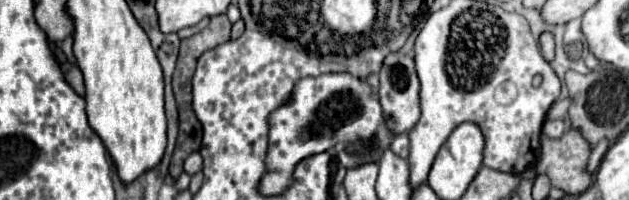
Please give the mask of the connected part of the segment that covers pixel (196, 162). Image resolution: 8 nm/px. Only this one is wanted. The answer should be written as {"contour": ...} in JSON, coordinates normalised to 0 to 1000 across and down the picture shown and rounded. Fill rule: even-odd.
{"contour":[[[305,765],[296,805],[293,805],[293,855],[299,865],[299,875],[308,875],[308,865],[315,865],[321,845],[321,785],[318,785],[318,765]]]}

